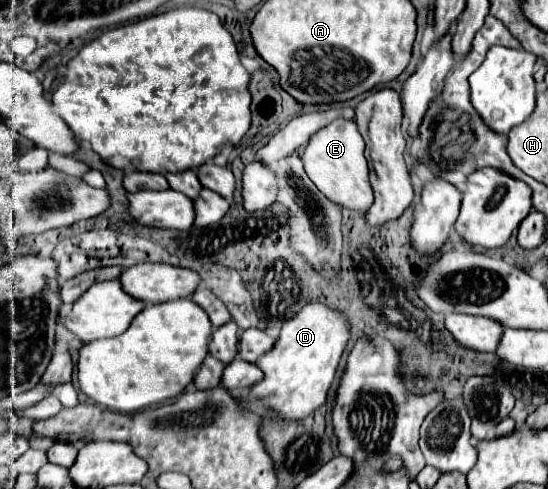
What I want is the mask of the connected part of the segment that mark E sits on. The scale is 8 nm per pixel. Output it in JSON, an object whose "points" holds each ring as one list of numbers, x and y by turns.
{"points":[[336,119,318,133,312,135,312,139,306,145,306,151,302,155,306,175,310,181,316,183,318,189,322,189,322,195,330,199,332,203,366,211,372,203,372,189,368,183,368,161,364,157,364,139,356,129,354,121]]}

